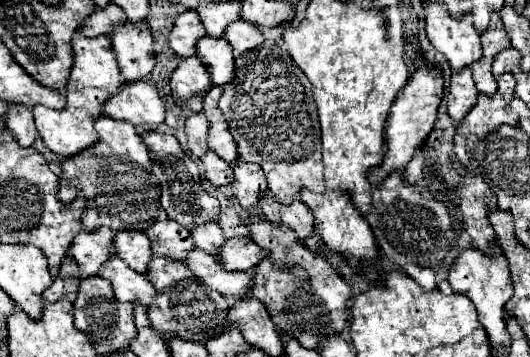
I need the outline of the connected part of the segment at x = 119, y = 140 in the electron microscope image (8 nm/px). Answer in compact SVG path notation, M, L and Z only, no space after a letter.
M102 116L94 122L94 126L100 134L100 142L60 164L64 180L60 182L58 198L62 200L62 192L70 192L70 200L78 196L78 192L86 198L88 206L82 218L82 226L86 230L100 230L102 226L116 232L146 230L162 212L160 184L152 172L148 146L144 144L138 130L128 122Z

